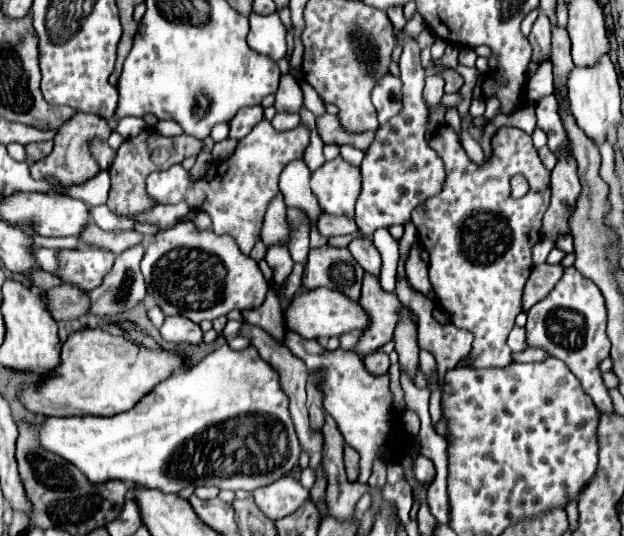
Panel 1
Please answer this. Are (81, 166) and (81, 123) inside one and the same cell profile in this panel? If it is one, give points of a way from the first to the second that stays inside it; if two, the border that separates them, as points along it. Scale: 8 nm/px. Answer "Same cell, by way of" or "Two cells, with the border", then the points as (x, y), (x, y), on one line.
Same cell, by way of (75, 144)

